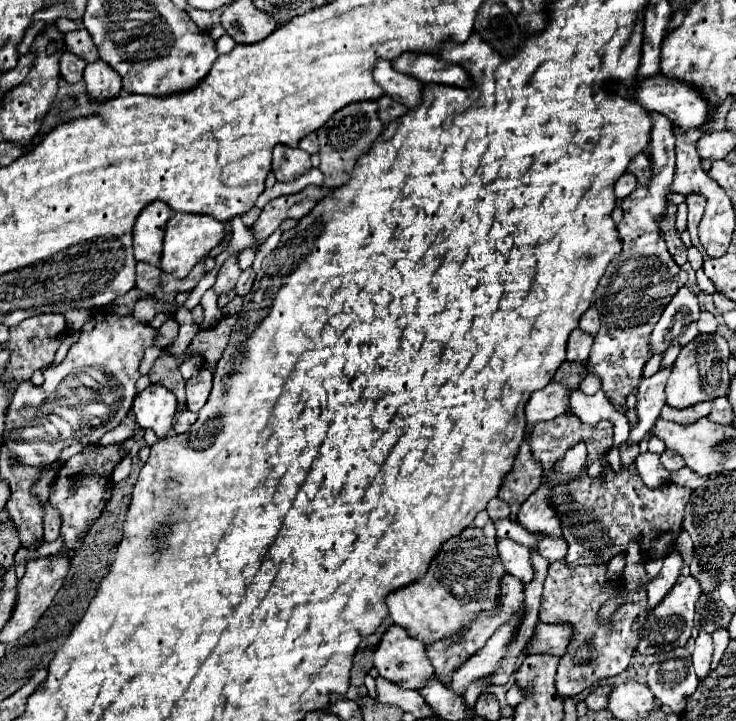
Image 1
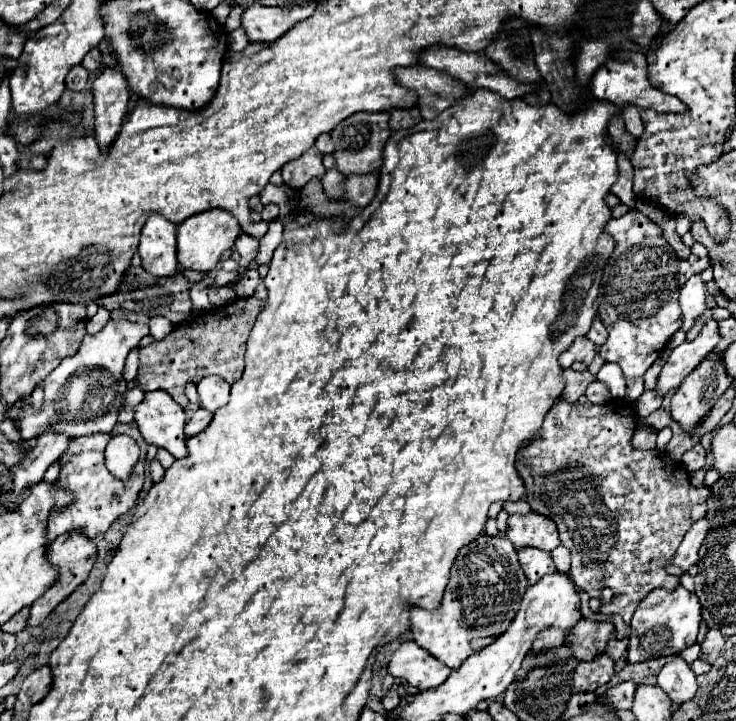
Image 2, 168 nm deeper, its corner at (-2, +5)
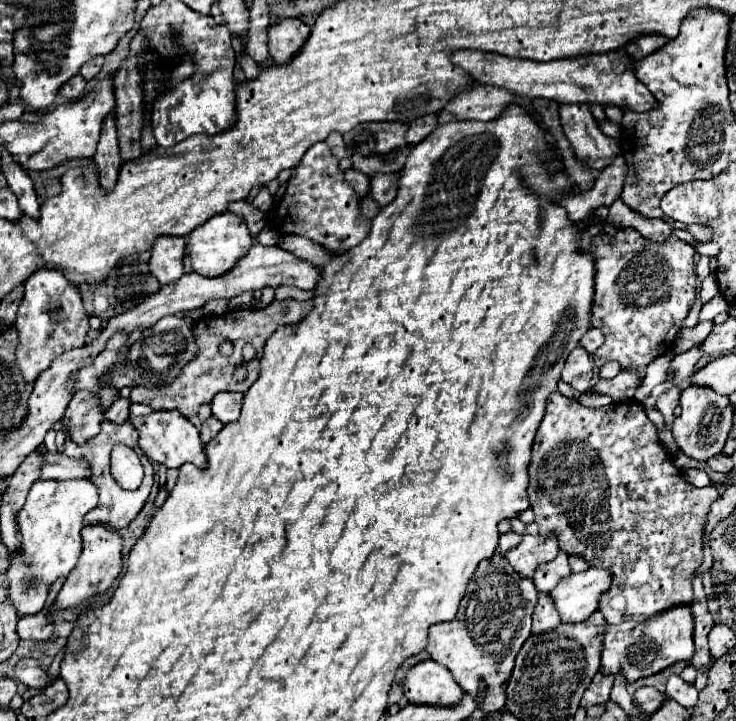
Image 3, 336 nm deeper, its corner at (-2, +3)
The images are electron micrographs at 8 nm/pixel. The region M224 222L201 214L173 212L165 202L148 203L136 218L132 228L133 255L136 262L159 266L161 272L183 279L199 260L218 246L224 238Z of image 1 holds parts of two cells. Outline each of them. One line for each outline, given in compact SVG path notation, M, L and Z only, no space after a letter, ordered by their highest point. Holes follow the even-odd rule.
M165 202L148 203L136 218L132 228L133 255L136 262L145 261L159 266L166 223L173 210Z
M173 212L173 217L167 221L164 232L163 249L159 259L161 272L177 277L177 279L187 277L199 260L221 243L225 235L224 227L224 222L219 222L214 217Z

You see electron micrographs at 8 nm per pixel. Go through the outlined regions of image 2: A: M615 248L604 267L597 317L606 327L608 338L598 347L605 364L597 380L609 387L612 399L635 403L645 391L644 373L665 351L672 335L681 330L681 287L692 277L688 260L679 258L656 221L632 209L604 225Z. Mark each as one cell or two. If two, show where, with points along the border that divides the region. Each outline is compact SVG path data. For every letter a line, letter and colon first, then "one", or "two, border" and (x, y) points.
A: two, border (606, 362), (614, 362), (621, 370), (625, 383), (624, 396), (626, 398)

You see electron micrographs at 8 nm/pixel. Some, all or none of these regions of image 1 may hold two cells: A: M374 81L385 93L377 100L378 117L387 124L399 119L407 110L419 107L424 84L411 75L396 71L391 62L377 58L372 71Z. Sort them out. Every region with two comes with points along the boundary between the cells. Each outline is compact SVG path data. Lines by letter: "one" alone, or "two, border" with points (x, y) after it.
A: two, border (384, 94), (397, 100), (407, 109)

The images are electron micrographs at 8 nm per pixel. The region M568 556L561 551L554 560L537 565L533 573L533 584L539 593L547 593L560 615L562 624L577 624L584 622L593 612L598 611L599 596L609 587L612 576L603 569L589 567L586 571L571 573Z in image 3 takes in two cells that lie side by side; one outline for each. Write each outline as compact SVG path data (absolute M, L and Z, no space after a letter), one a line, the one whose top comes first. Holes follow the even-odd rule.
M561 551L554 560L537 565L533 573L533 584L536 585L539 593L553 590L560 579L571 574L568 556Z
M589 568L560 579L547 596L560 615L561 623L577 624L598 611L599 596L609 587L612 576L600 568Z

